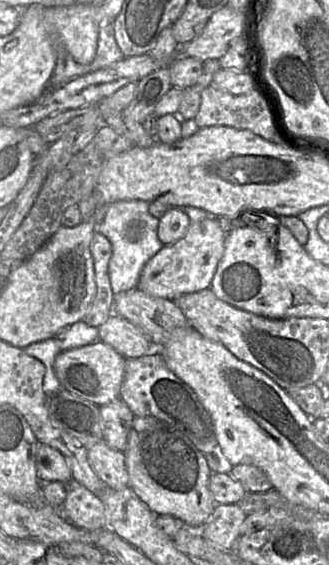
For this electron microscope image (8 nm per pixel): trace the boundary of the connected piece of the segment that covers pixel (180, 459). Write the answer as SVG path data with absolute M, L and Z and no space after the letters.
M134 415L127 444L122 453L129 476L129 489L153 513L173 516L182 520L186 526L202 527L206 523L216 507L209 488L212 472L204 454L183 433L155 417Z

